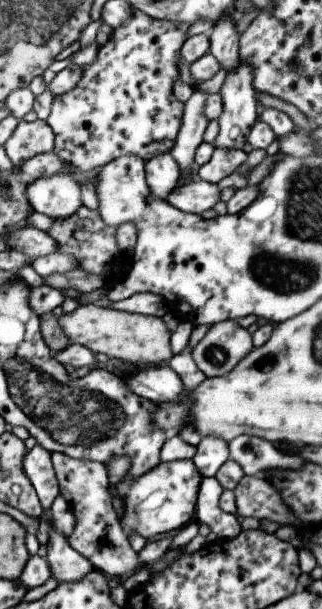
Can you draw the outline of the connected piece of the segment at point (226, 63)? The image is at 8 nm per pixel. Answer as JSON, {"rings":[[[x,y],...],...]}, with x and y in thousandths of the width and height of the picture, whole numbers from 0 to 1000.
{"rings":[[[686,26],[674,39],[658,39],[643,54],[649,85],[661,97],[705,118],[717,118],[742,105],[739,64],[730,53],[730,31],[711,26]]]}

